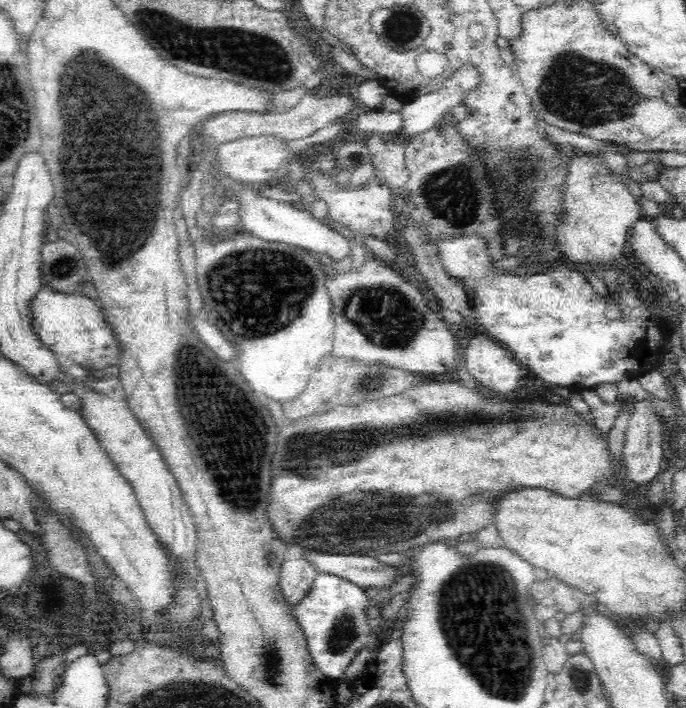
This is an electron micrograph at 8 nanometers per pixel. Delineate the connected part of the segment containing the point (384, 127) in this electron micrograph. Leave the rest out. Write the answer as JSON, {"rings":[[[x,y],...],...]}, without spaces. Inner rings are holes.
{"rings":[[[363,109],[357,114],[357,131],[362,135],[367,132],[374,134],[388,134],[390,132],[402,132],[405,123],[401,110],[377,110]]]}

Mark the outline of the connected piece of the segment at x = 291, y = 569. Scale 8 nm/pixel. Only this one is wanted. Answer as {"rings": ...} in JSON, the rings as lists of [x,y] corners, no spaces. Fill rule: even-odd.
{"rings":[[[305,557],[284,560],[278,570],[278,585],[282,596],[291,605],[300,602],[310,590],[317,573],[316,567]]]}

